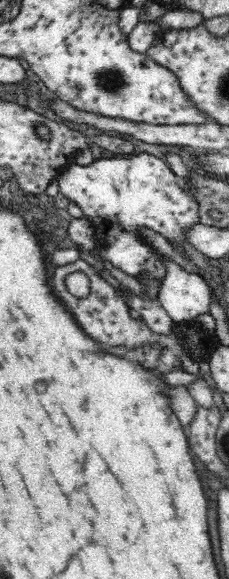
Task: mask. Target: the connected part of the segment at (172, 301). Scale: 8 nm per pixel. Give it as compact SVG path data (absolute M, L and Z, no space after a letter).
M162 257L166 261L166 278L157 287L157 300L166 314L176 323L186 323L199 314L208 313L206 281L182 270L170 257Z

